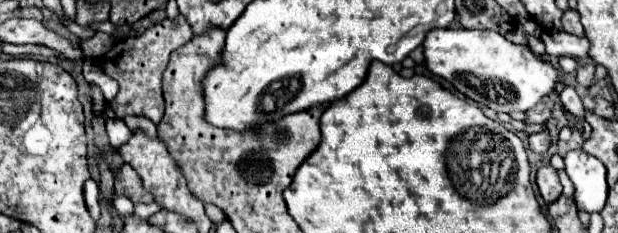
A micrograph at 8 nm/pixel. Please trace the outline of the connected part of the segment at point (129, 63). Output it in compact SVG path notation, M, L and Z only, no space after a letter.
M179 16L177 22L165 18L161 24L149 28L143 36L119 40L99 60L105 74L109 74L111 78L115 78L119 82L119 94L109 102L109 106L113 104L117 118L123 118L127 114L143 114L149 120L153 120L155 124L161 122L161 118L163 118L163 94L161 94L163 70L167 68L171 52L181 48L183 44L187 44L191 38L193 38L193 32L189 30L189 24L183 16Z

